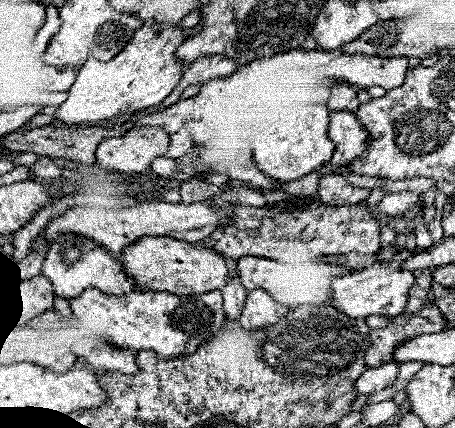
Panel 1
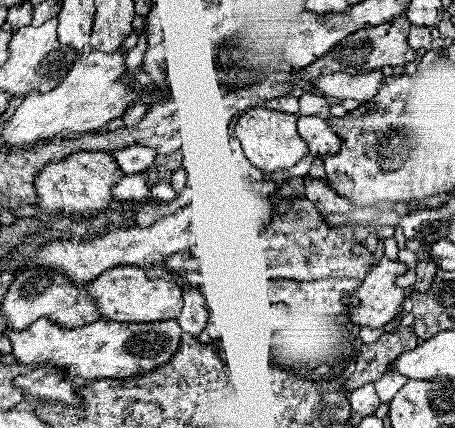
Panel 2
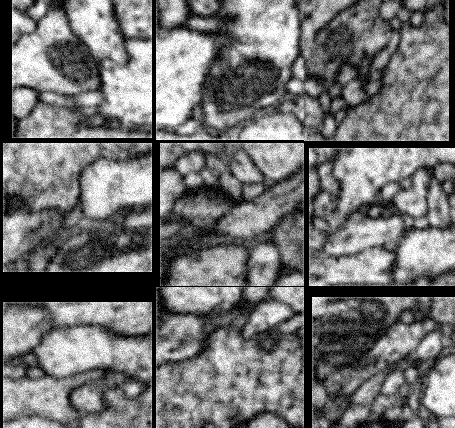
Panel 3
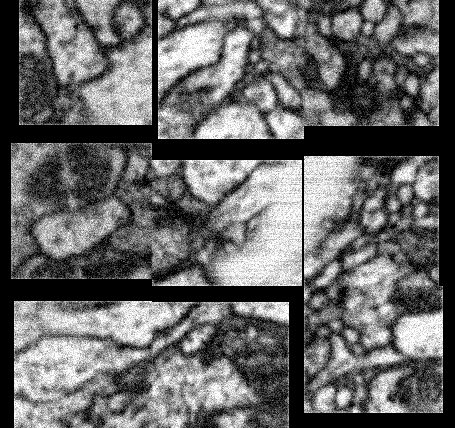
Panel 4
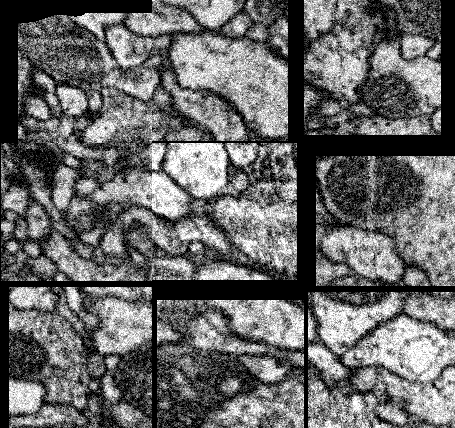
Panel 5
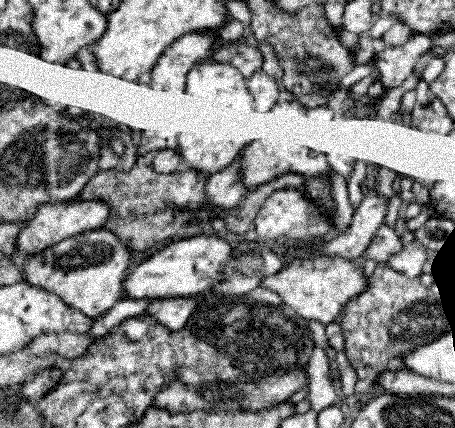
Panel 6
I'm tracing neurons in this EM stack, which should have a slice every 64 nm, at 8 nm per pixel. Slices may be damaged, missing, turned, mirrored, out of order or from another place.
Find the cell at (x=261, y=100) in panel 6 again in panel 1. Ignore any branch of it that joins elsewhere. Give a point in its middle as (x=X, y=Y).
(x=352, y=139)

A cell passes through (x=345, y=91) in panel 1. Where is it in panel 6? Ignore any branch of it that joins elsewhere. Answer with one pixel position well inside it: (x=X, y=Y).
(x=271, y=66)

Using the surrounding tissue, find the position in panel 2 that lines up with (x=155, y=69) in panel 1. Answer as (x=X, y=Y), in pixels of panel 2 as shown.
(x=91, y=95)

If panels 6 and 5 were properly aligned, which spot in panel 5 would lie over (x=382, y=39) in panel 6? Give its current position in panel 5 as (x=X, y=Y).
(x=53, y=129)

